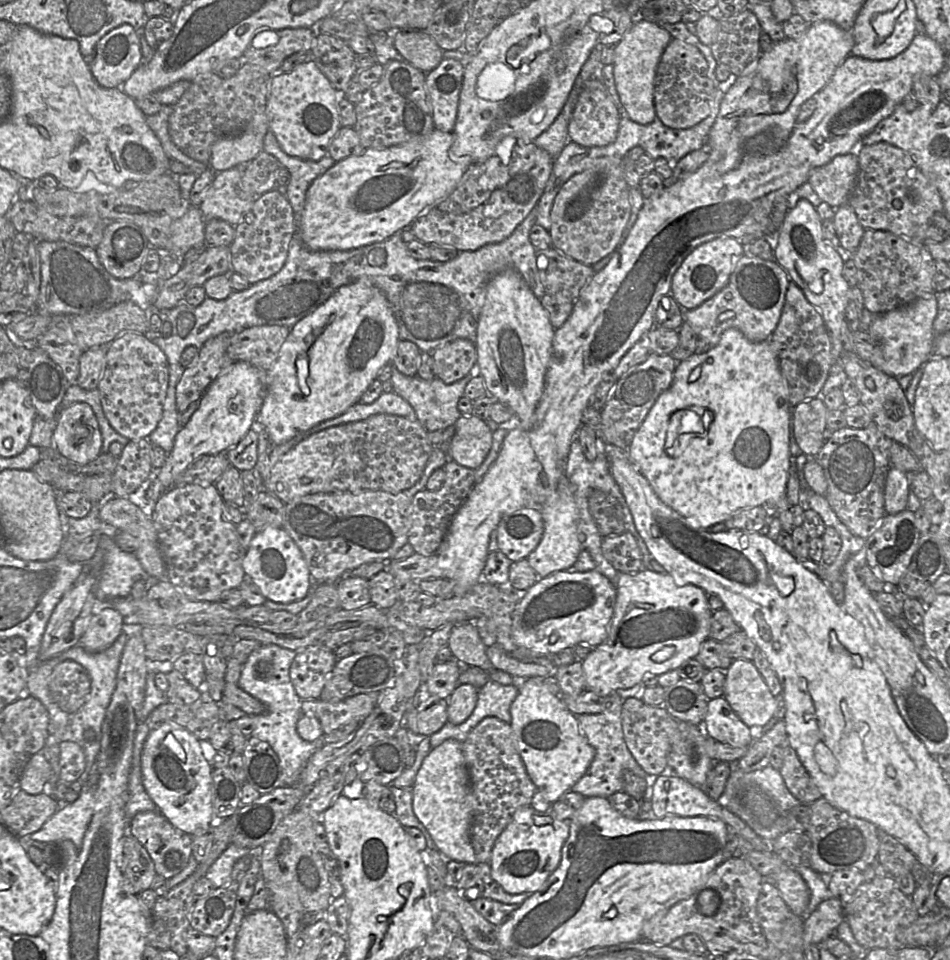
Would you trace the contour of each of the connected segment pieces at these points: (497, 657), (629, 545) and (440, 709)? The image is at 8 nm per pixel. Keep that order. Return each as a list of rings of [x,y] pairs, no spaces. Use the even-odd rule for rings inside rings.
[[[496,643],[486,649],[486,655],[497,670],[504,671],[512,677],[548,677],[554,676],[557,667],[537,665],[535,663],[522,662],[506,653]]]
[[[626,531],[602,539],[602,552],[619,573],[637,573],[643,569],[643,556],[636,538]]]
[[[430,695],[428,699],[406,712],[406,727],[415,734],[430,736],[447,722],[447,701]]]

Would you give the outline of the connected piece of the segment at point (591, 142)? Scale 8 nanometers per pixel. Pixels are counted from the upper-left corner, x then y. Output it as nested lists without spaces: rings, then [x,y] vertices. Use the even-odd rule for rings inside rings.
[[[590,79],[584,83],[568,123],[568,137],[583,147],[606,146],[612,143],[618,134],[621,114],[614,104],[603,80]]]

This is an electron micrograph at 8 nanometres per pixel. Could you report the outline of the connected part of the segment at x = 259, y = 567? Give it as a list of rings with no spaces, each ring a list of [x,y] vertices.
[[[283,527],[259,530],[250,543],[242,566],[247,578],[259,587],[264,597],[276,603],[302,600],[311,586],[312,577],[303,553]]]

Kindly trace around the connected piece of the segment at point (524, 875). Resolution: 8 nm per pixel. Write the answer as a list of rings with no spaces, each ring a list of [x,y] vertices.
[[[525,805],[516,810],[512,821],[497,838],[489,864],[492,878],[510,894],[534,893],[538,891],[559,865],[563,844],[569,836],[570,821],[559,820],[550,809],[545,812]]]

